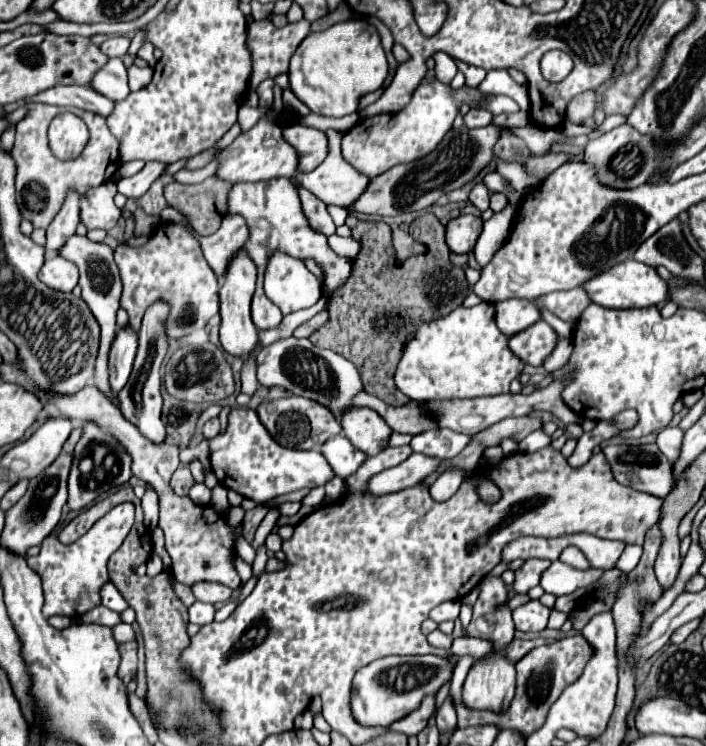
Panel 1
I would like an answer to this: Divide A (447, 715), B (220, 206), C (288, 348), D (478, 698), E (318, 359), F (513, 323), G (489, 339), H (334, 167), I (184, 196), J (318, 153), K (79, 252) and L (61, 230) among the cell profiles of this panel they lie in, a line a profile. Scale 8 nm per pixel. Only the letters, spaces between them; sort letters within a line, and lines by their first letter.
A
B I
C E
D
F
G
H
J
K
L

